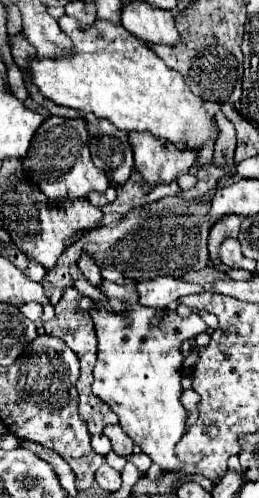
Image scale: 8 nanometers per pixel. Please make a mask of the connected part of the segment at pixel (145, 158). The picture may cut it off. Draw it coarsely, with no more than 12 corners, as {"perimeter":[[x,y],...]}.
{"perimeter":[[129,133],[147,187],[175,181],[197,157],[149,133]]}

